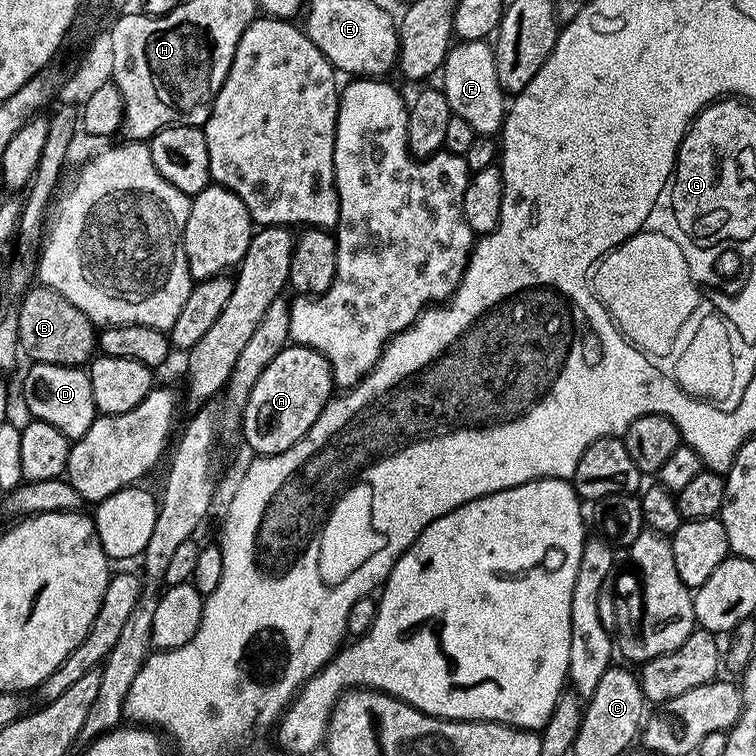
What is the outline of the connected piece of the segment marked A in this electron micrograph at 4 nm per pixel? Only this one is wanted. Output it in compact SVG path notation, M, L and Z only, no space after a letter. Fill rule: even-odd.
M292 344L283 348L275 358L262 370L258 382L254 382L254 390L250 390L250 398L242 413L244 419L244 440L249 449L257 457L277 456L282 450L290 450L318 422L318 414L327 406L334 395L334 381L330 362L318 350L307 348L301 344Z

